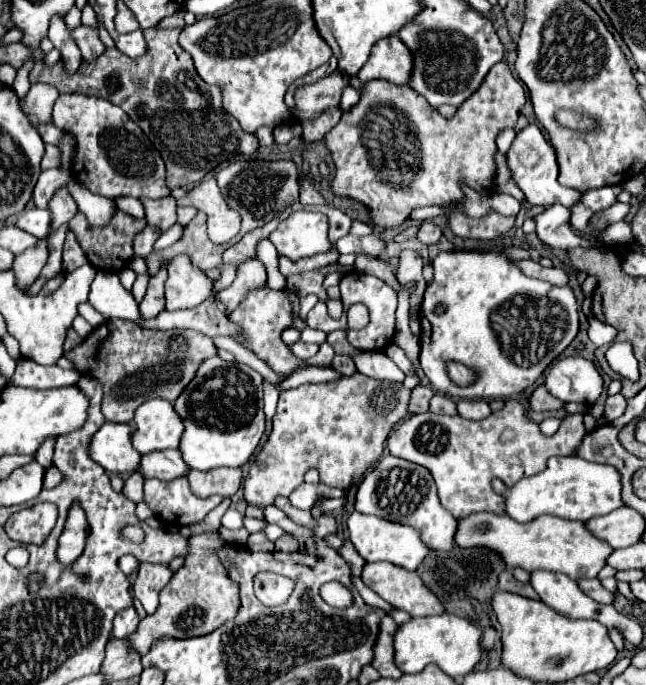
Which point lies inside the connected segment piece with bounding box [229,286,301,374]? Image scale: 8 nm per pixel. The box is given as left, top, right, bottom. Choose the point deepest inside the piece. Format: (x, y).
(265, 314)

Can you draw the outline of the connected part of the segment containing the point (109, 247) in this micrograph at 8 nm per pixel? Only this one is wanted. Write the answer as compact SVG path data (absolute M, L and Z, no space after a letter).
M115 208L115 214L113 218L109 220L107 226L91 226L85 218L83 212L77 212L75 218L69 222L69 228L77 234L83 250L87 252L87 258L89 262L95 266L95 268L101 268L101 270L107 270L107 272L117 272L121 270L123 266L127 266L127 262L131 260L133 256L133 248L131 248L131 242L133 242L133 236L143 228L143 222L139 224L137 218L121 212Z

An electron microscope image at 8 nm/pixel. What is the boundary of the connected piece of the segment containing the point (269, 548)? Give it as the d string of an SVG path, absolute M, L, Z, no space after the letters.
M263 532L251 534L249 540L247 540L247 546L249 546L251 550L257 550L257 552L273 552L273 550L275 550L275 544L273 544Z

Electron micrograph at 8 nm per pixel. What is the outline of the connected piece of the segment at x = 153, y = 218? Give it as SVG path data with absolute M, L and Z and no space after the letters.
M167 196L163 200L151 200L151 198L141 198L141 204L145 208L147 214L147 222L161 226L161 230L165 232L167 228L171 228L177 220L175 216L175 198Z

